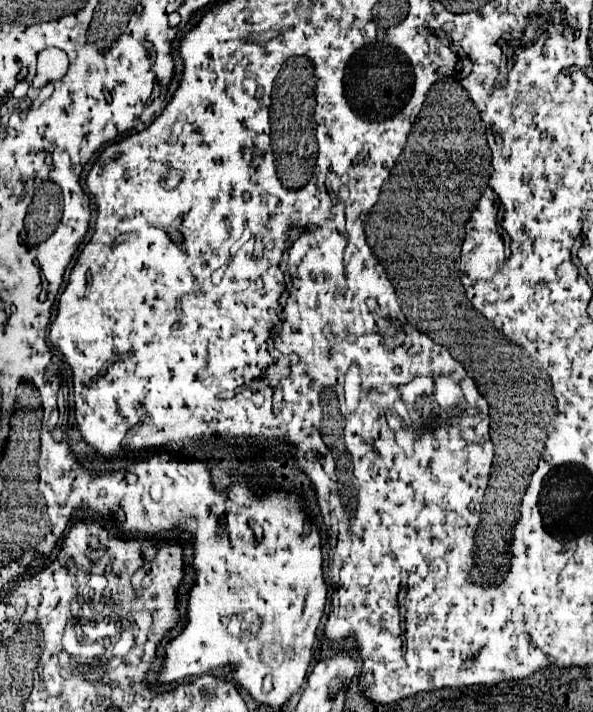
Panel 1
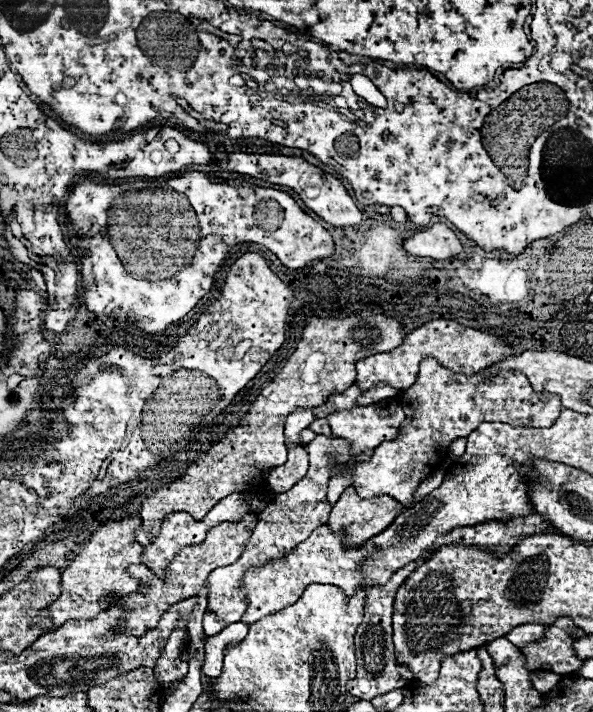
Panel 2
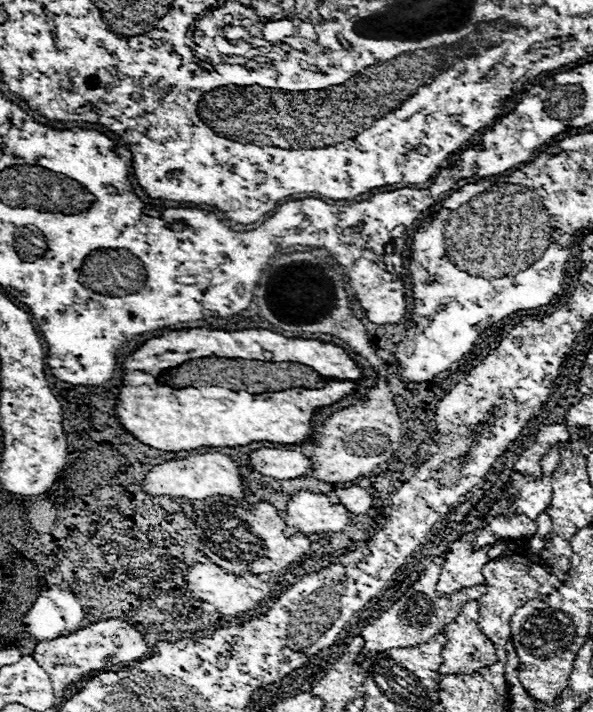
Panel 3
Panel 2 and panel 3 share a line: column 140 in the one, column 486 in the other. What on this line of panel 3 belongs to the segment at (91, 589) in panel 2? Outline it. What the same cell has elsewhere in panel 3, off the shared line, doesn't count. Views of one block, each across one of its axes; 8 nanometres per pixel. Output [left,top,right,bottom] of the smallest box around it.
[438,534,488,594]

